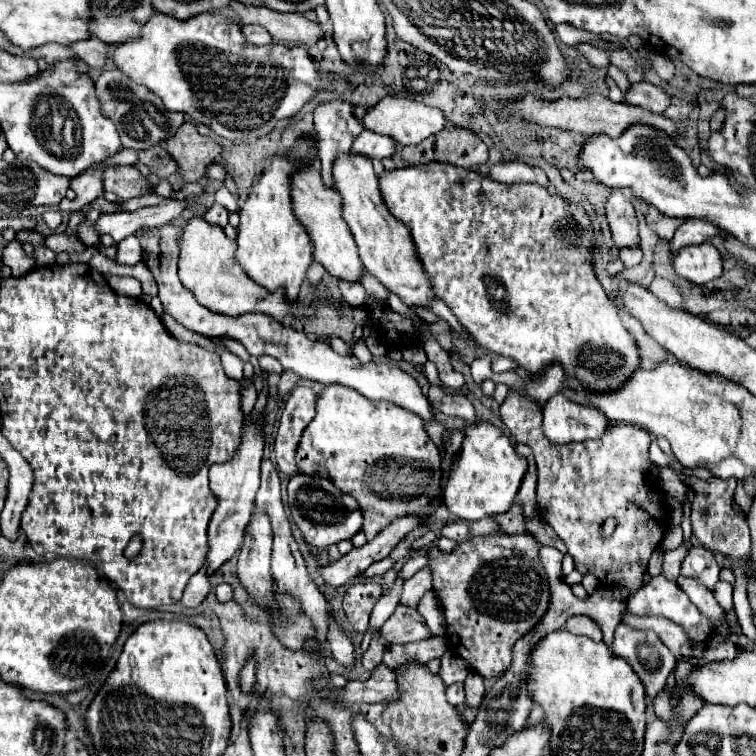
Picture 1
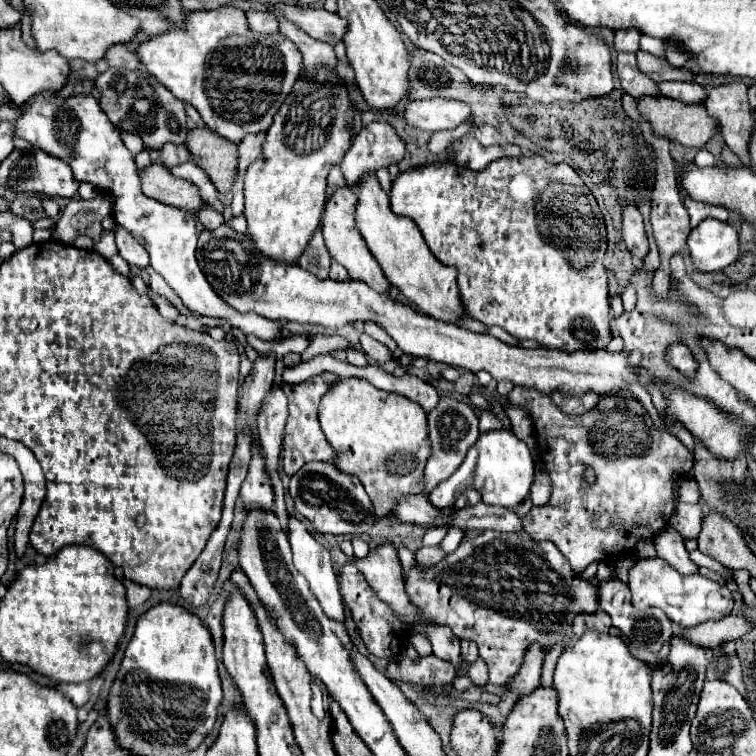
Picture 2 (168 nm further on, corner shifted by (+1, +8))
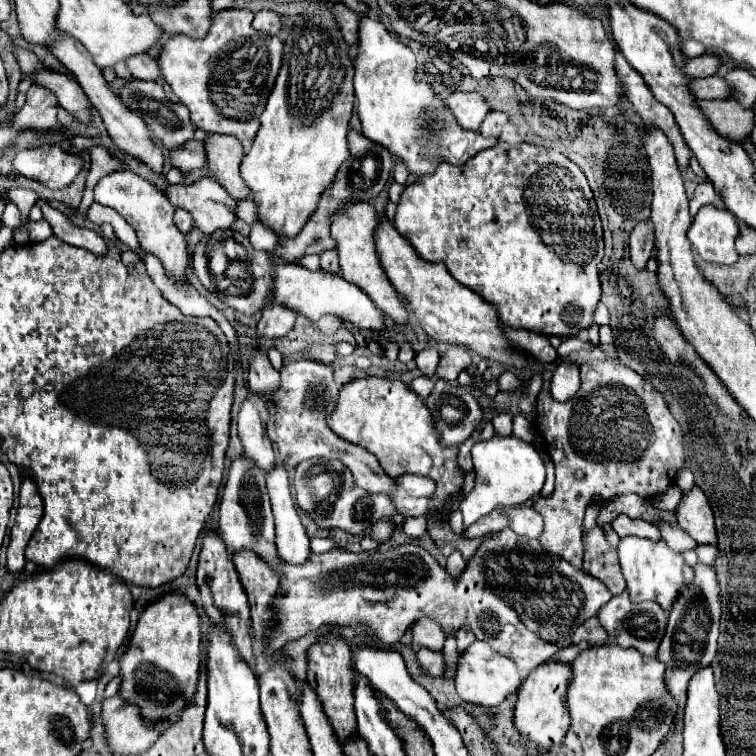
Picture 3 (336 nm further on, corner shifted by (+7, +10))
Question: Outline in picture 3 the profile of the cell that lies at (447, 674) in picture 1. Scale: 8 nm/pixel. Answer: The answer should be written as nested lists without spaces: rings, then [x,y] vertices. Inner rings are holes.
[[[422,648],[418,652],[418,662],[422,666],[424,672],[430,672],[432,676],[442,676],[444,668],[446,668],[446,660],[444,654],[438,650],[430,650],[430,648]]]

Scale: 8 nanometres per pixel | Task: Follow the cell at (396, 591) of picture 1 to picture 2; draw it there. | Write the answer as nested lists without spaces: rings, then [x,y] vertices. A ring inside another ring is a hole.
[[[433,527],[432,529],[428,530],[428,532],[424,535],[422,544],[423,546],[430,545],[430,546],[437,546],[443,540],[447,533],[447,527]]]

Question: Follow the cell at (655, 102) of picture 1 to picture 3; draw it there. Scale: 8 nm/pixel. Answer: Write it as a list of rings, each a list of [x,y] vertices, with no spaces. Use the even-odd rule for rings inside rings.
[[[720,76],[696,78],[692,82],[692,92],[700,100],[726,100],[732,96],[732,88]]]

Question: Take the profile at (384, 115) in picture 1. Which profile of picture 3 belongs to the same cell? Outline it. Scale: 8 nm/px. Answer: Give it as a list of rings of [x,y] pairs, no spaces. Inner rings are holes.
[[[476,90],[474,92],[454,92],[444,102],[450,106],[450,110],[454,112],[460,126],[464,126],[468,130],[478,130],[480,122],[490,112],[484,96]]]

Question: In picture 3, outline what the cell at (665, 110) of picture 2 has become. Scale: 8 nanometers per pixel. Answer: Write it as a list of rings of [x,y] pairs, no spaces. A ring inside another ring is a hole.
[[[700,100],[700,110],[718,134],[742,142],[752,132],[752,108],[744,108],[736,100]]]

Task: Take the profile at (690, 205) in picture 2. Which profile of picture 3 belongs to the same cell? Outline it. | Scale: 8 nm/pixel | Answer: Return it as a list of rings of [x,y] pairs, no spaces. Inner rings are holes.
[[[708,180],[698,184],[694,196],[690,198],[690,214],[694,216],[698,212],[698,208],[704,206],[704,204],[714,204],[718,208],[720,208],[720,204],[724,204],[724,202],[720,202],[720,194],[716,194],[712,182],[708,182]]]

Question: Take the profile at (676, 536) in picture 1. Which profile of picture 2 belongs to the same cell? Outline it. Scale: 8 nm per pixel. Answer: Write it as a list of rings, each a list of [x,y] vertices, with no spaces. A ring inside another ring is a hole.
[[[671,526],[666,527],[654,540],[658,557],[670,562],[672,568],[676,568],[682,576],[698,572],[698,566],[690,560],[684,543],[684,539]]]

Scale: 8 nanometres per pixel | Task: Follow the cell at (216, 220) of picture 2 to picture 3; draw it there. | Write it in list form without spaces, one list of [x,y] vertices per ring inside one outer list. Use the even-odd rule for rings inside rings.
[[[176,208],[174,210],[174,224],[176,224],[176,228],[182,232],[182,234],[186,234],[186,232],[190,232],[194,226],[194,220],[192,220],[192,216],[186,212],[186,210],[182,210],[182,208]]]

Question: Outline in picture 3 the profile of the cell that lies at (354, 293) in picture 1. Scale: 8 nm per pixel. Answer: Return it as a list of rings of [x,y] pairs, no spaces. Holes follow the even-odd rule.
[[[328,250],[328,252],[324,252],[322,256],[320,256],[320,268],[324,270],[324,272],[340,272],[340,268],[338,268],[338,258],[336,258],[336,252],[334,250]]]

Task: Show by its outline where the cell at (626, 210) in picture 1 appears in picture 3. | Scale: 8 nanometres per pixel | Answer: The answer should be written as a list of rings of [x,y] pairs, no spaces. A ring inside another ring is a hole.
[[[638,222],[630,234],[630,258],[638,270],[644,270],[648,260],[652,258],[652,250],[656,246],[654,242],[654,228],[648,222]]]

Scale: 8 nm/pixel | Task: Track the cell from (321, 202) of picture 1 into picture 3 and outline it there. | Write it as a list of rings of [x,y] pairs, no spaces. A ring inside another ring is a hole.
[[[368,202],[344,206],[336,212],[336,218],[332,220],[332,236],[338,242],[336,252],[340,256],[342,278],[360,286],[360,290],[364,290],[364,294],[368,294],[368,298],[372,298],[372,302],[376,302],[376,308],[380,312],[388,314],[396,324],[402,326],[402,324],[408,324],[408,310],[406,310],[404,302],[398,298],[398,292],[390,286],[390,280],[378,260],[378,252],[376,252],[376,244],[374,244],[376,228],[378,228],[378,214],[376,214],[374,206]]]

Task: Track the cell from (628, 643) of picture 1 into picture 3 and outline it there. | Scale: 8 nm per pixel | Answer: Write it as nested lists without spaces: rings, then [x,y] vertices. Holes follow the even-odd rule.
[[[622,592],[620,596],[614,596],[604,608],[600,608],[598,620],[604,626],[604,630],[608,632],[608,638],[612,644],[620,644],[622,648],[636,648],[644,652],[644,656],[656,656],[664,630],[666,630],[668,612],[662,606],[656,606],[656,602],[634,604],[630,602],[628,594]]]

